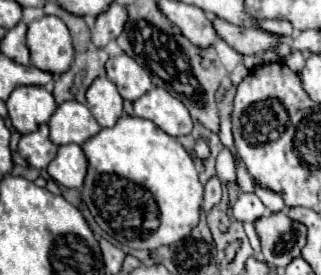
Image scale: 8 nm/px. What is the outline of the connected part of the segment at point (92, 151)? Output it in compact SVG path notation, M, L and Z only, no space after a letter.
M122 116L112 128L102 128L96 136L86 140L82 150L88 158L88 174L84 180L82 198L98 226L106 234L112 232L114 240L138 250L156 250L160 246L184 240L184 236L190 236L192 228L196 228L204 186L198 180L194 160L178 140L168 136L150 120Z

